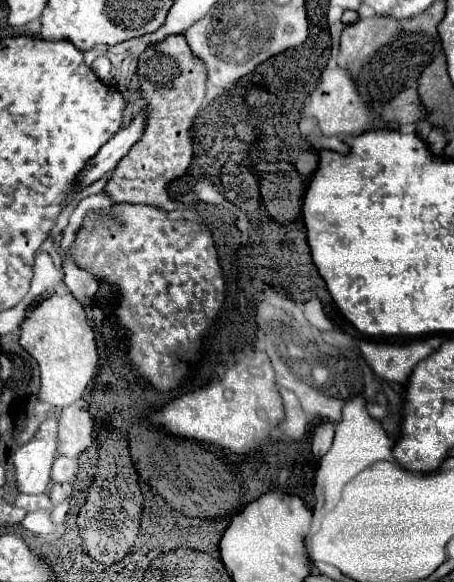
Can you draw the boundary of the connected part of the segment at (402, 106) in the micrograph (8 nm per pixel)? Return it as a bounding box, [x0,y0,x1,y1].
[381,88,427,124]

